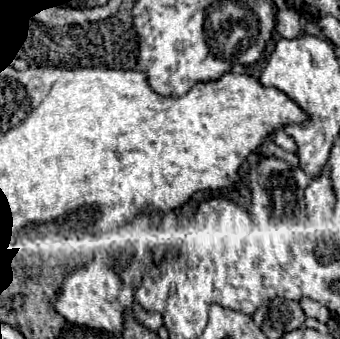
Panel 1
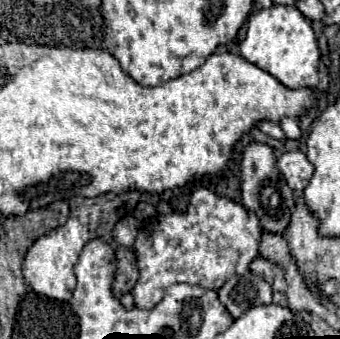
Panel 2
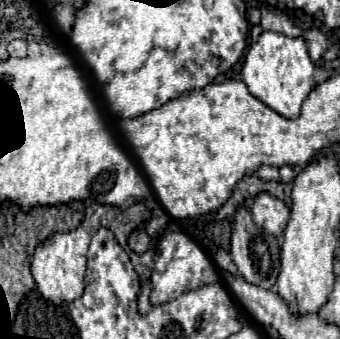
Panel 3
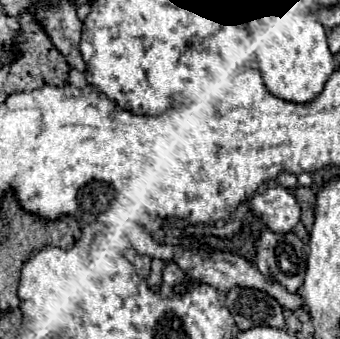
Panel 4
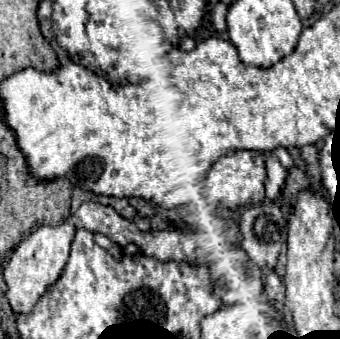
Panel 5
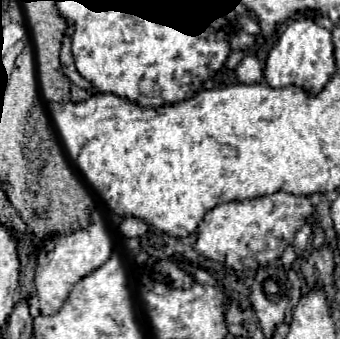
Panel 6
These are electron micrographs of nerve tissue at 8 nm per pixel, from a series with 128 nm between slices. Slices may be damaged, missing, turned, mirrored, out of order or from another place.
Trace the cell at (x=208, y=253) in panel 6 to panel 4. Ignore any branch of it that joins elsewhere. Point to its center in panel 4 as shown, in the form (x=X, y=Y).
(x=275, y=206)

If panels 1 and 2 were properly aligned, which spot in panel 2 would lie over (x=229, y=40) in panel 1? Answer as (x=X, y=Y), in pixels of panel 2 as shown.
(x=206, y=24)

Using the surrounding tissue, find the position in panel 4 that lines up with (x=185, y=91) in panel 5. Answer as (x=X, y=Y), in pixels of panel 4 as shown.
(x=219, y=116)

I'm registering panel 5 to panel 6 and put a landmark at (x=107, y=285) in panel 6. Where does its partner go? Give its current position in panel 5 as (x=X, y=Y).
(x=68, y=280)

